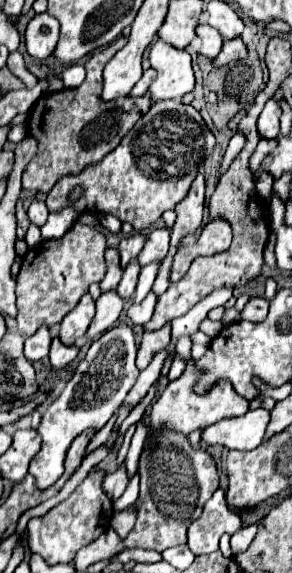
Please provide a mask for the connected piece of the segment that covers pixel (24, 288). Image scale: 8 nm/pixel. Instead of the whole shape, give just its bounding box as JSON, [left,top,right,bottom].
[17,223,107,337]

